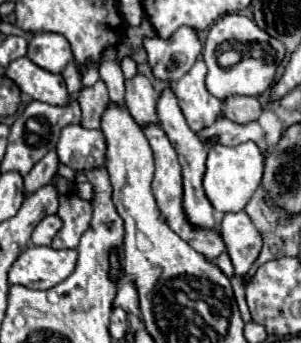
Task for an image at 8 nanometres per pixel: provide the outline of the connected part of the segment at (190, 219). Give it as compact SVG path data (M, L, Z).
M171 87L163 89L159 99L157 99L157 117L159 117L163 131L169 135L169 139L171 139L177 155L179 155L179 163L183 167L183 211L185 211L187 223L191 223L193 227L199 227L199 229L215 229L217 227L215 209L203 191L203 173L205 173L207 149L205 149L205 143L199 139L199 135L189 129Z

